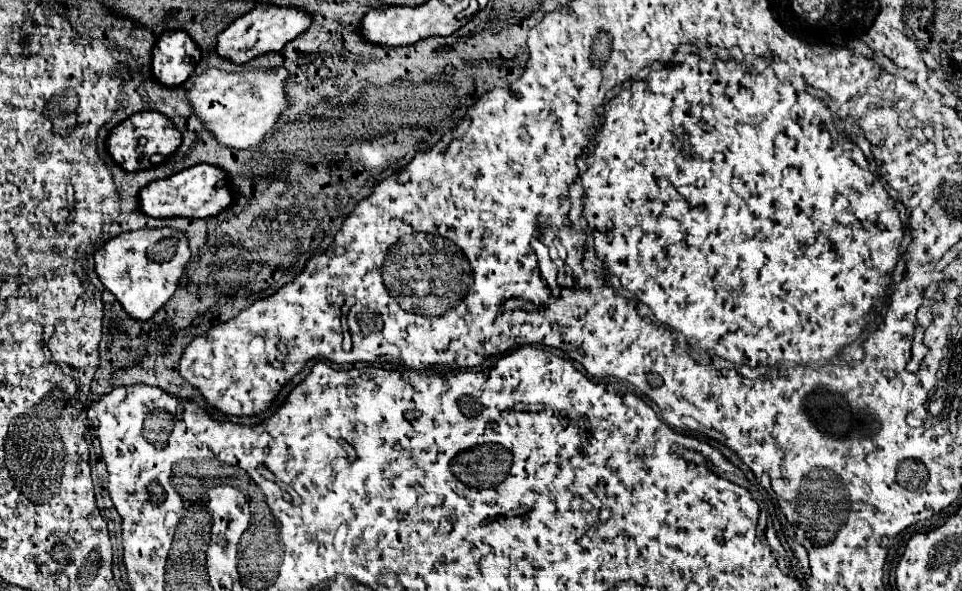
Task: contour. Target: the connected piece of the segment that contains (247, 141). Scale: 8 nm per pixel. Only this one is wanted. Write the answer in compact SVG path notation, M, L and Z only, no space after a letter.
M208 68L194 78L186 98L194 116L206 126L206 130L210 130L218 144L234 150L250 150L262 142L264 134L274 128L280 114L288 108L284 92L286 78L288 72L284 68L274 74L256 74L256 70L236 74Z

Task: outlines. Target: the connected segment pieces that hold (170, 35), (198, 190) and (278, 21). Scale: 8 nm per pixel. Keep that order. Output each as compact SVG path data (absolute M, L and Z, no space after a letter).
M168 30L154 44L150 70L158 84L174 88L192 76L198 62L200 50L194 40L182 30Z
M196 164L192 168L186 168L166 180L152 182L150 186L144 186L138 198L140 212L152 218L208 218L222 212L230 202L234 200L234 194L230 194L230 184L226 180L226 174L218 166L210 164Z
M256 4L256 8L234 20L224 32L218 34L218 56L234 64L248 64L252 58L266 52L278 52L286 42L300 36L310 26L310 14L294 8L280 8L274 4Z

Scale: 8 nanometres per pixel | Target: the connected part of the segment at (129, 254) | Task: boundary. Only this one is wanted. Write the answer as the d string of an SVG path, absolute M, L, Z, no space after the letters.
M144 228L110 238L94 252L94 270L106 290L114 294L124 312L136 320L148 320L176 292L178 280L190 260L186 236L172 228Z

